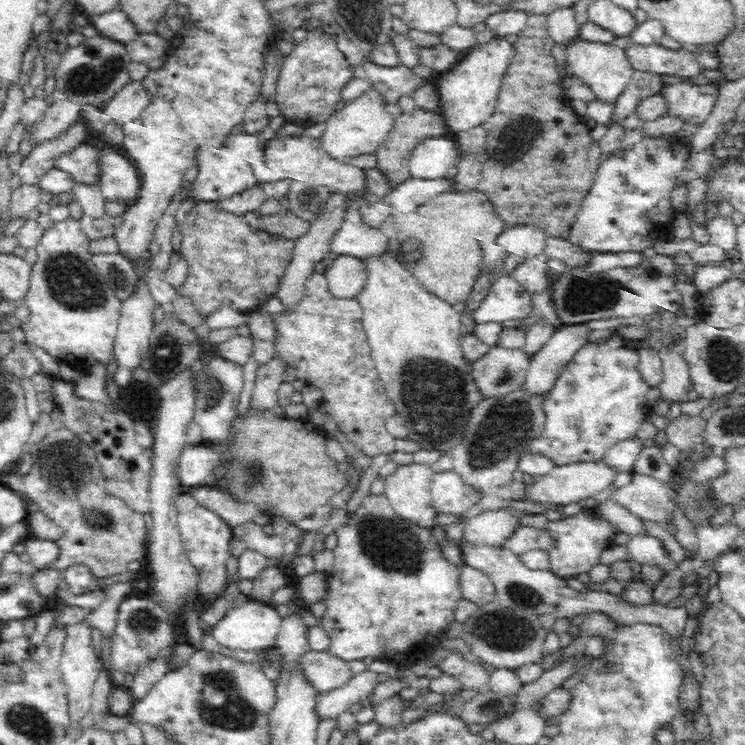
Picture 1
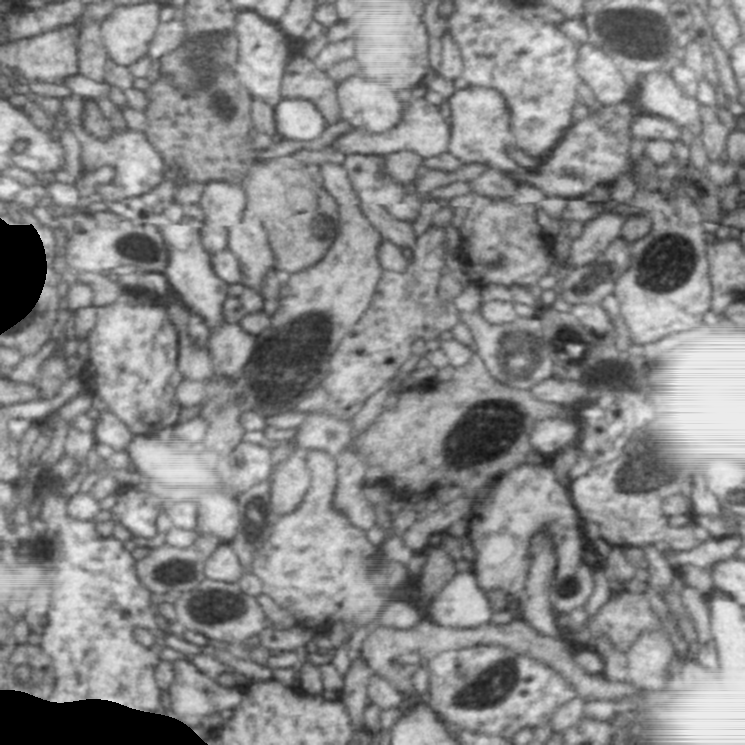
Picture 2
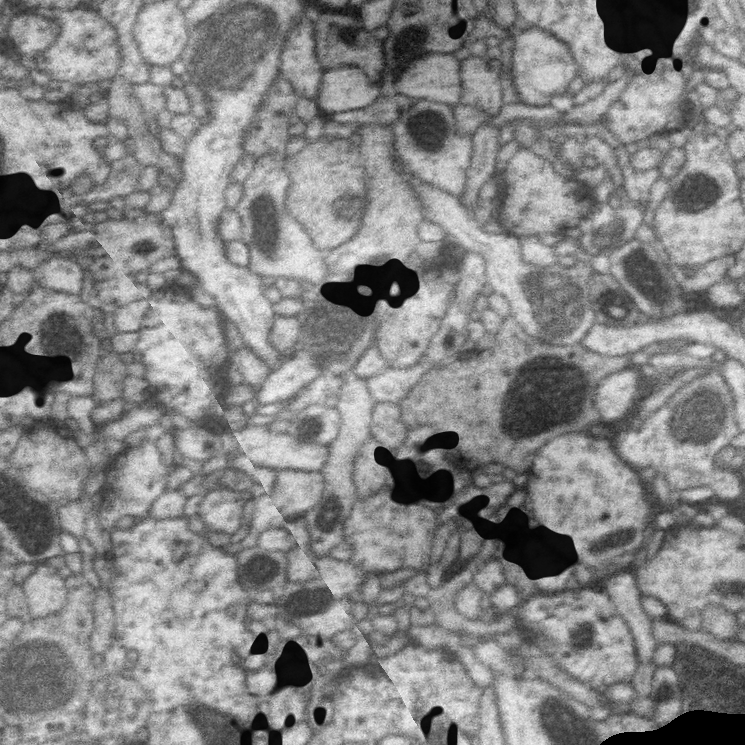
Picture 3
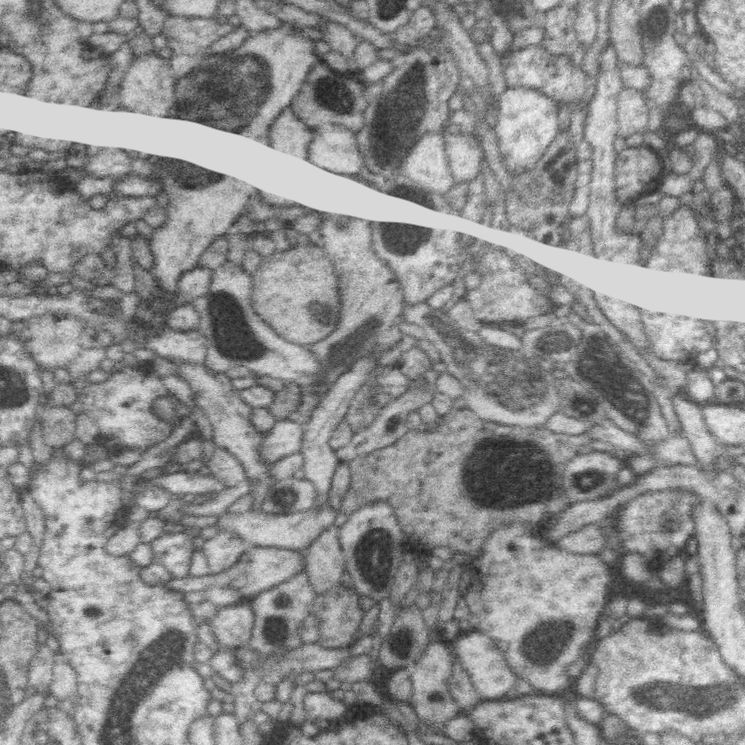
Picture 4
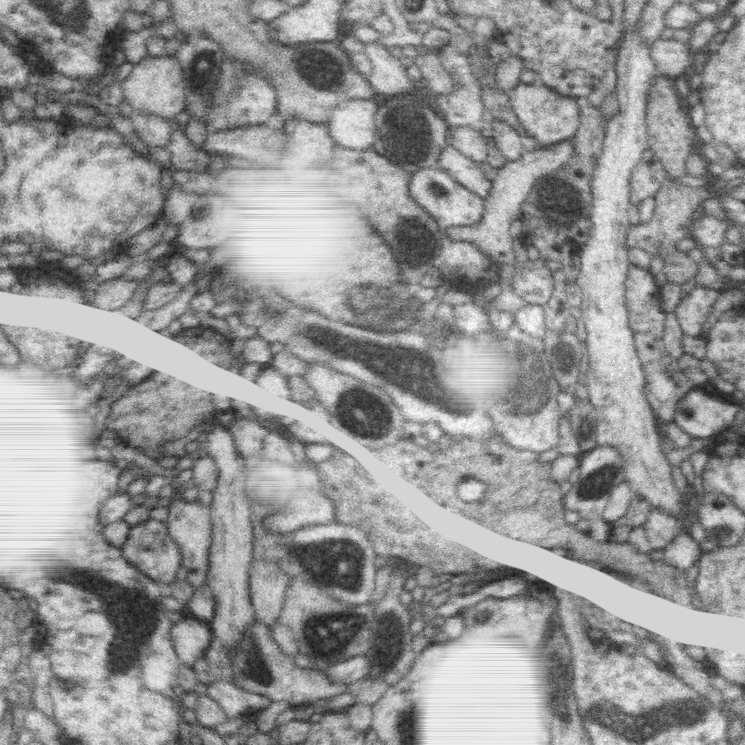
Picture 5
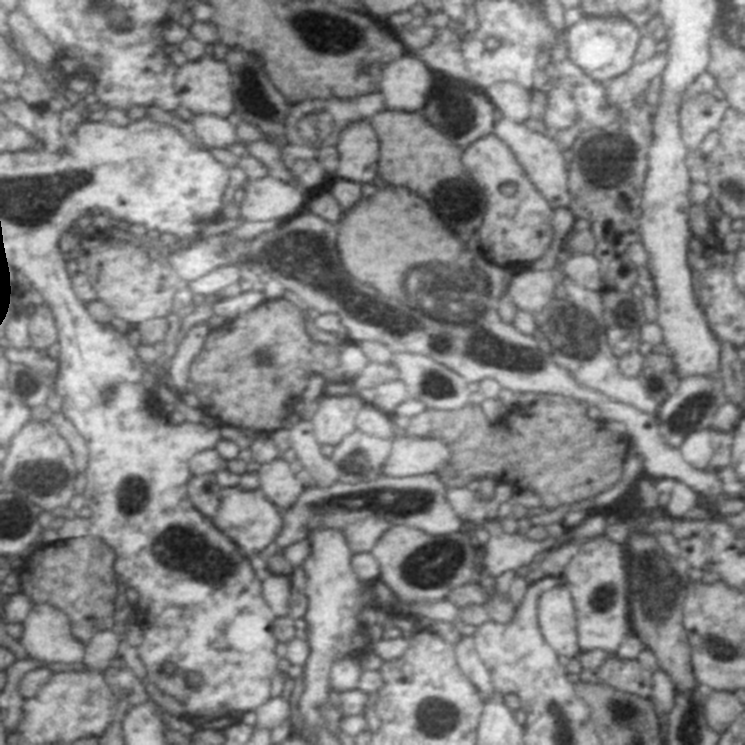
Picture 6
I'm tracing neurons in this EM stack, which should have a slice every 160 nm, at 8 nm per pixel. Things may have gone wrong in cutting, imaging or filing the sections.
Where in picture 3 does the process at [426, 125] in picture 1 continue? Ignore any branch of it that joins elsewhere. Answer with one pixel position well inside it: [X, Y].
[340, 39]

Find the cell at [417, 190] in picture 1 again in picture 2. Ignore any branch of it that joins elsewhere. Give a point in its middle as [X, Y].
[337, 182]

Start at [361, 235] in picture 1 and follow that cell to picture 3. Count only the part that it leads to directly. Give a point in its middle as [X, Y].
[425, 138]

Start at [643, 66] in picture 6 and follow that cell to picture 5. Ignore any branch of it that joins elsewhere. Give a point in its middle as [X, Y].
[492, 239]

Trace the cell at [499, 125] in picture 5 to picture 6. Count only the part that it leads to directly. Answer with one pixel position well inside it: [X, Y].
[561, 110]

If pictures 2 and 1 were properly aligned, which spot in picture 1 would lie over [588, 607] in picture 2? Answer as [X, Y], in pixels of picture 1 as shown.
[128, 638]

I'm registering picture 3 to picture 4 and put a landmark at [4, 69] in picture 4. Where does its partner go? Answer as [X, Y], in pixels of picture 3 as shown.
[18, 38]

